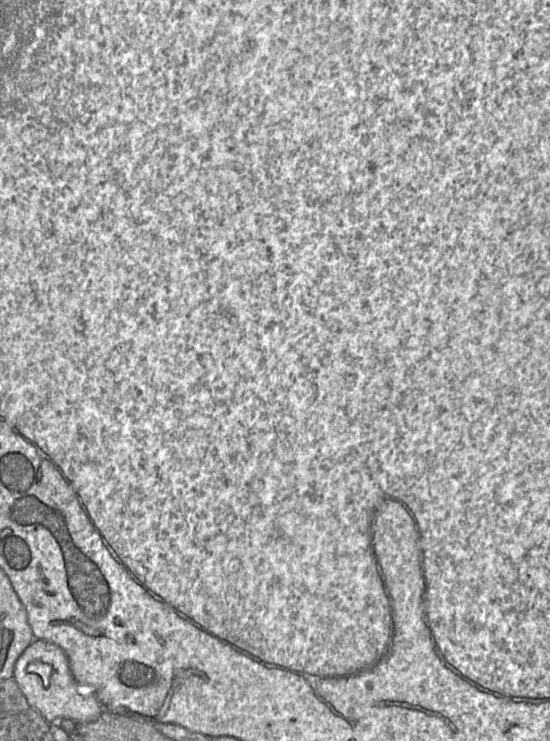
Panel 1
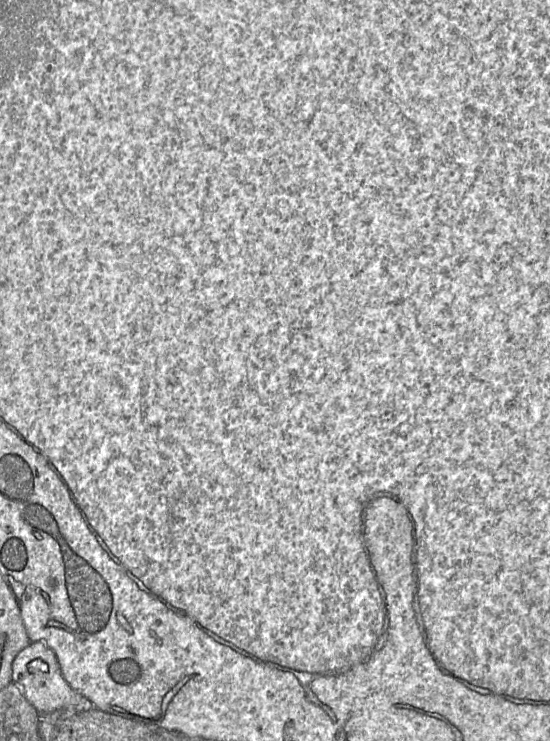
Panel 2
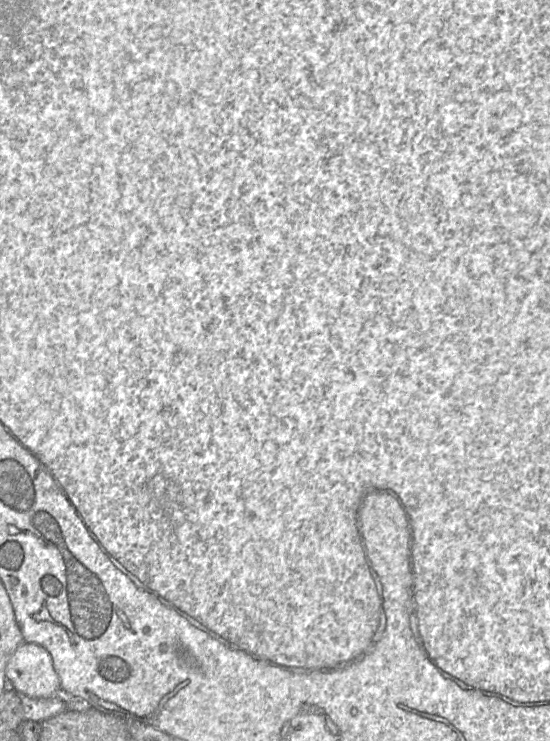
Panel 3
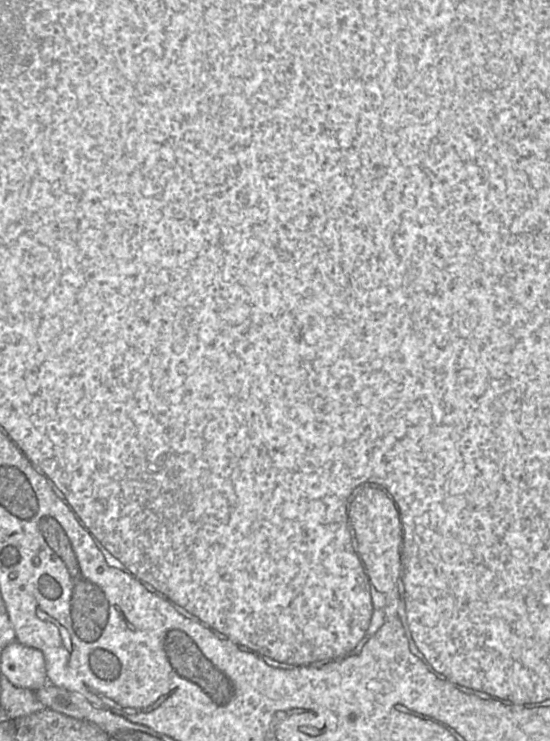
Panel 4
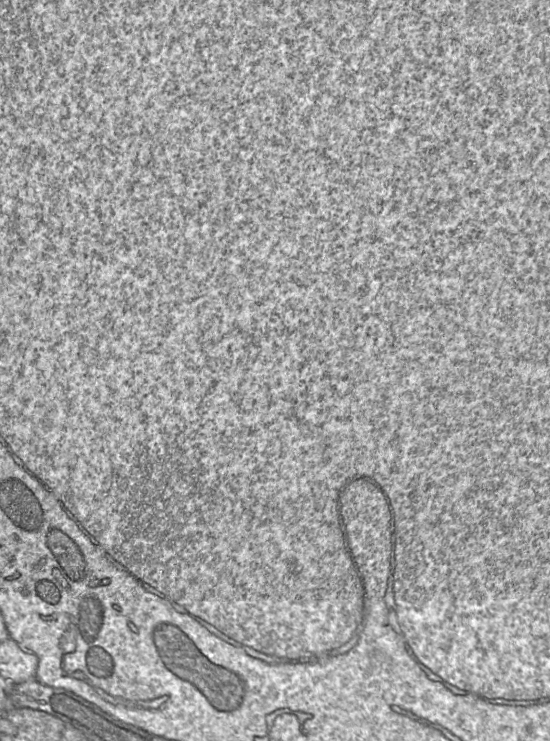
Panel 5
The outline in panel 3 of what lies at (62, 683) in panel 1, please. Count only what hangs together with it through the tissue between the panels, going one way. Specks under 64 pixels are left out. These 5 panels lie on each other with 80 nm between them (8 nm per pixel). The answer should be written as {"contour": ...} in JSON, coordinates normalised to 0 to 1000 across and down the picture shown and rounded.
{"contour":[[[38,869],[15,891],[9,912],[29,934],[56,942],[93,942],[115,933],[91,881],[69,869]]]}

